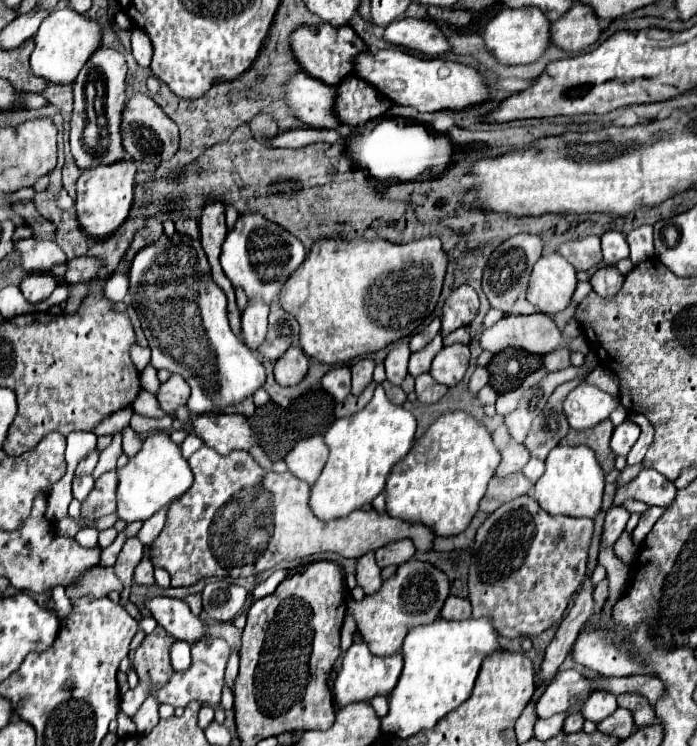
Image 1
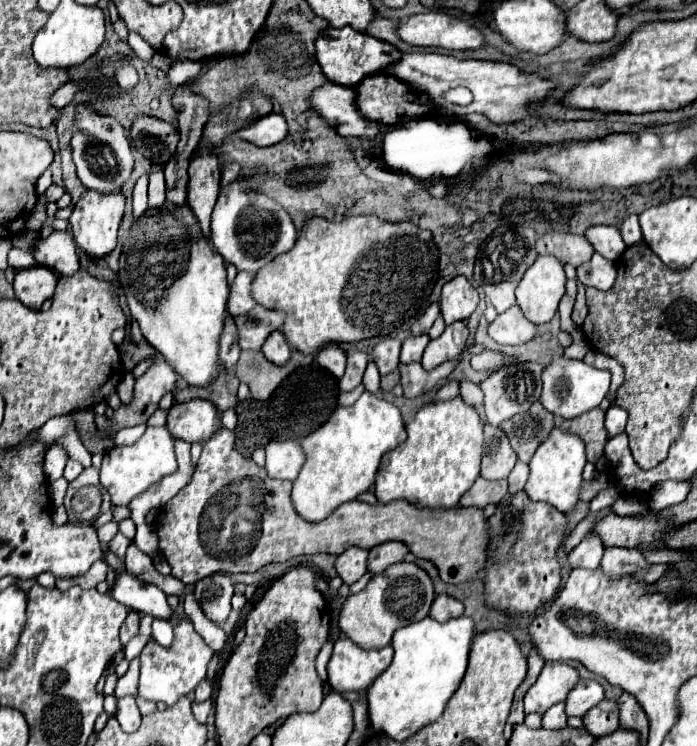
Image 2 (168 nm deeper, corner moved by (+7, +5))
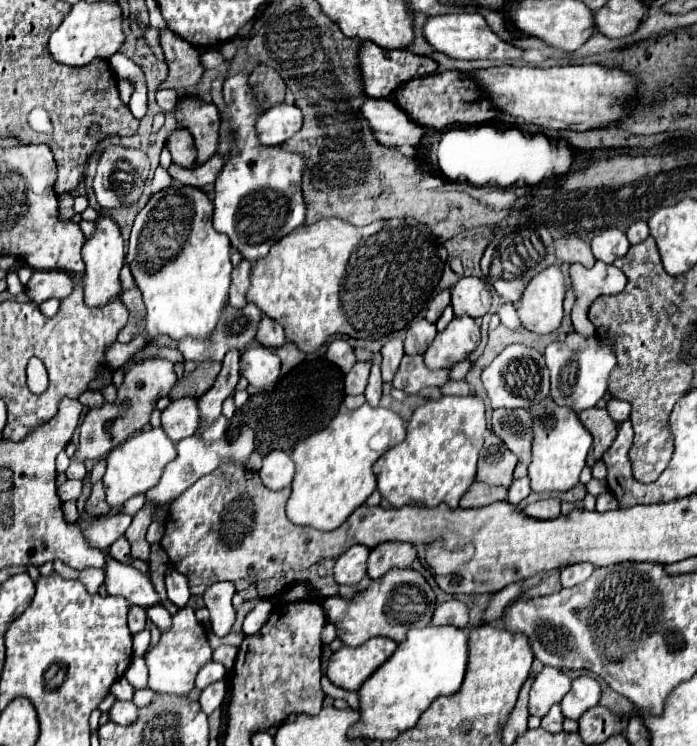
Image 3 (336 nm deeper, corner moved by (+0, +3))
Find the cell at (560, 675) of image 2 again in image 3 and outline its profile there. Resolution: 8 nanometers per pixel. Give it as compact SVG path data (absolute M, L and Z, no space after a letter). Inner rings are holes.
M544 666L534 674L534 682L528 694L528 710L532 716L544 716L552 704L558 704L570 690L572 680L554 666Z

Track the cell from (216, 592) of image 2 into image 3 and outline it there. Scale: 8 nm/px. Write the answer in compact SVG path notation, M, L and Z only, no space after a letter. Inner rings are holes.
M216 582L204 592L204 604L210 612L210 626L216 636L226 636L236 620L236 612L232 606L234 596L232 582Z

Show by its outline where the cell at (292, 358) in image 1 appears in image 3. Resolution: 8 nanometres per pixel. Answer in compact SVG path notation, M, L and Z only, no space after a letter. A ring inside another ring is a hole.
M262 316L262 322L258 326L258 334L256 334L256 340L266 346L266 348L278 348L278 346L284 346L286 342L286 336L284 336L284 328L268 318L268 316Z

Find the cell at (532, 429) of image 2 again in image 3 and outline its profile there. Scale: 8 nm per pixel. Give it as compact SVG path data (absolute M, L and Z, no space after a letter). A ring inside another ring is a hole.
M498 408L492 412L492 430L494 434L518 456L518 466L514 470L514 478L522 478L528 472L530 464L530 448L532 448L532 416L528 410L506 410Z

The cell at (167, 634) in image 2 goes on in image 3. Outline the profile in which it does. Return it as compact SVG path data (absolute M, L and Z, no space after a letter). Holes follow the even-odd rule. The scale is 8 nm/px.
M160 604L160 606L150 606L150 610L146 610L146 614L148 614L148 618L160 628L160 632L164 632L164 630L170 628L172 616L170 616L170 612L168 612L162 604Z

